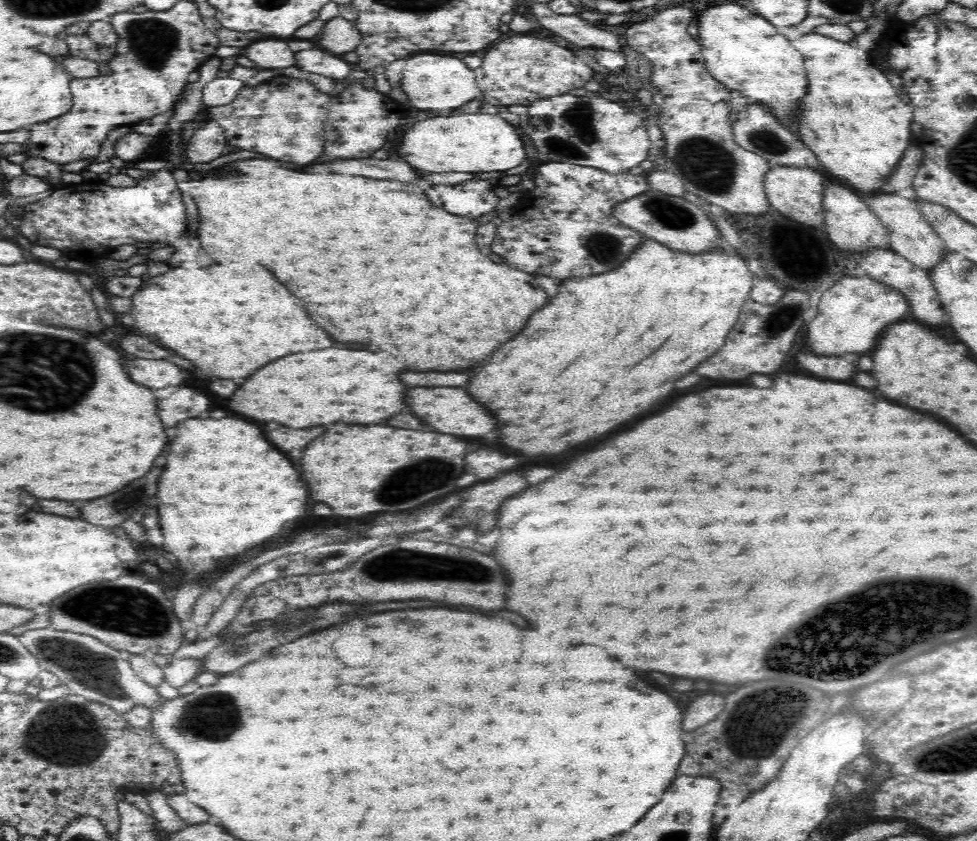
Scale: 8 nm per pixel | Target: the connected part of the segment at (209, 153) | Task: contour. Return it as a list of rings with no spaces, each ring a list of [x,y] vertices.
[[[215,121],[202,122],[206,126],[200,126],[190,138],[188,144],[187,162],[202,164],[212,162],[218,156],[222,156],[222,150],[226,146],[226,135],[223,128]]]

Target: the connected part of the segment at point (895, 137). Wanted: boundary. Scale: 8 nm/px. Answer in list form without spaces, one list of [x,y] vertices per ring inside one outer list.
[[[814,32],[804,34],[791,43],[804,56],[810,80],[808,94],[804,96],[800,106],[800,118],[796,118],[802,142],[816,155],[825,175],[830,179],[850,186],[860,194],[883,191],[882,182],[892,174],[894,166],[898,166],[904,150],[915,142],[917,129],[913,122],[913,105],[900,99],[896,87],[878,66],[877,58],[853,43],[834,40]]]

